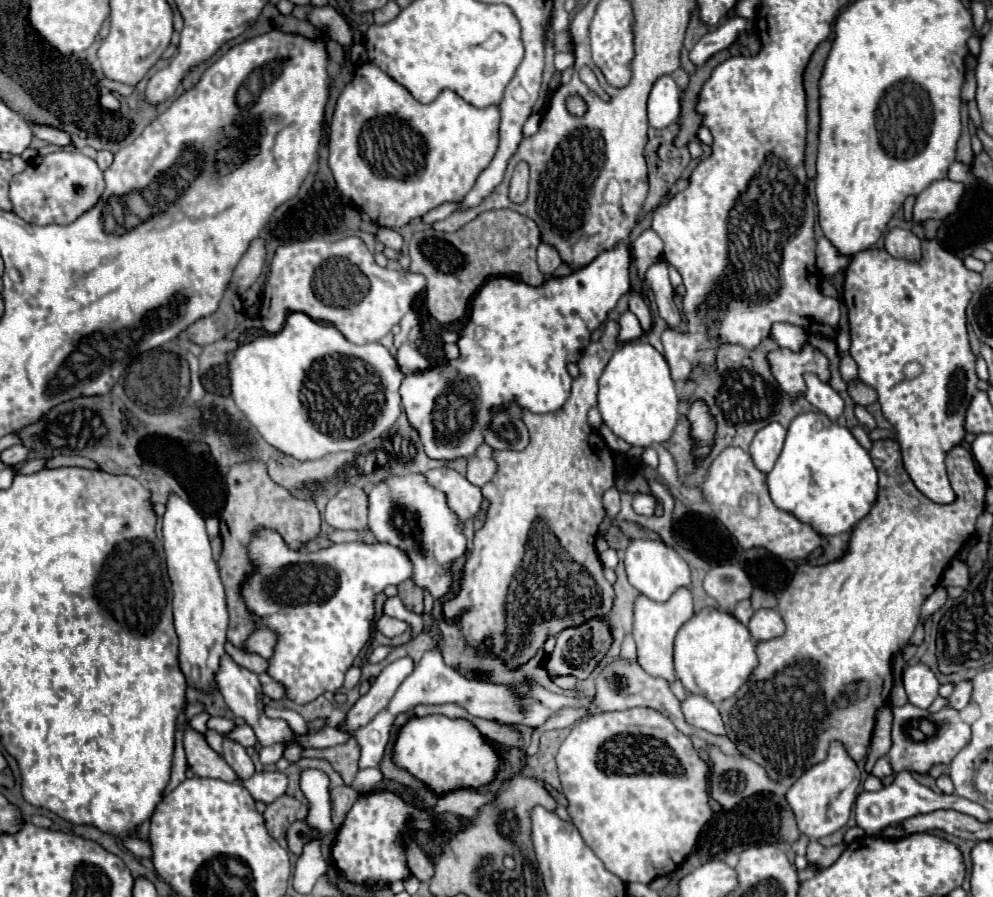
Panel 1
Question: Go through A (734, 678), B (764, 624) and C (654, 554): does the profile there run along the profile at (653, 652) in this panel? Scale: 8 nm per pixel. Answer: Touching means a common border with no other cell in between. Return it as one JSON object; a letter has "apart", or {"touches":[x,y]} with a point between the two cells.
{"A":{"touches":[673,644]},"B":"apart","C":{"touches":[666,599]}}

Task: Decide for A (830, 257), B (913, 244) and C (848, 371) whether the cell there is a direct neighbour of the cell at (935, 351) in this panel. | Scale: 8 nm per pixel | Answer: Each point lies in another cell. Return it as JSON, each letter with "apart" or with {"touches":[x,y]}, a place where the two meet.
{"A":{"touches":[847,264]},"B":{"touches":[904,257]},"C":{"touches":[856,364]}}

